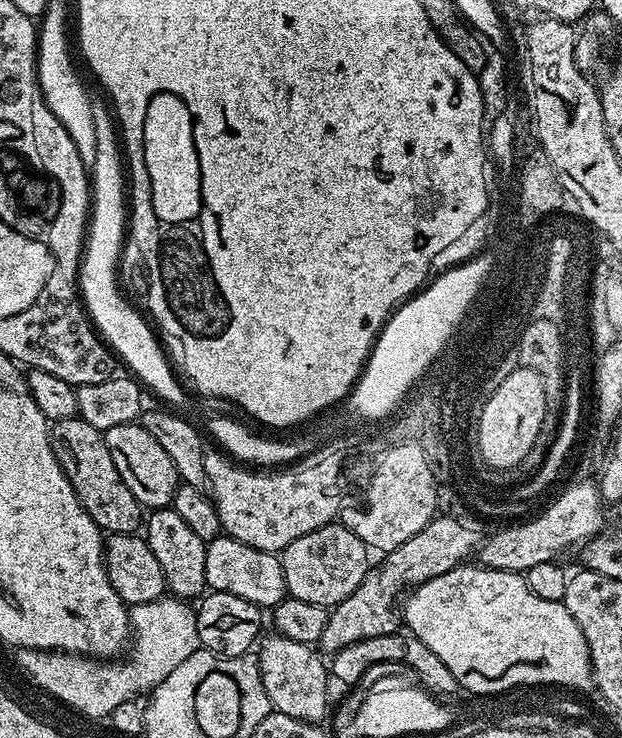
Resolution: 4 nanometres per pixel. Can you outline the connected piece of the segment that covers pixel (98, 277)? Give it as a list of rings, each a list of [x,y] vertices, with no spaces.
[[[90,204],[90,227],[86,232],[86,247],[82,257],[82,263],[78,273],[78,283],[82,293],[82,303],[99,335],[106,341],[109,349],[117,357],[124,359],[124,364],[129,373],[145,389],[153,388],[162,399],[165,405],[176,406],[172,404],[180,404],[184,400],[185,385],[176,381],[176,376],[172,373],[172,368],[168,365],[168,360],[164,357],[164,352],[160,349],[160,344],[156,341],[157,333],[154,331],[153,325],[147,319],[143,320],[126,301],[120,297],[120,292],[116,289],[116,276],[118,277],[118,265],[120,263],[120,249],[125,247],[126,240],[116,240],[116,242],[100,242],[100,210],[98,204]]]

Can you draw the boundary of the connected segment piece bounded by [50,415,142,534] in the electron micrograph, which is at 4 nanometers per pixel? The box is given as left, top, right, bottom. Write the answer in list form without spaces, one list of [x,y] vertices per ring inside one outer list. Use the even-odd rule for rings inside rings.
[[[77,415],[55,421],[50,431],[54,458],[58,458],[58,466],[62,466],[70,486],[74,486],[74,494],[82,502],[86,514],[94,518],[96,525],[105,533],[135,533],[139,529],[136,527],[139,524],[141,527],[142,524],[142,506],[136,501],[134,494],[130,494],[130,486],[122,482],[118,466],[114,466],[114,458],[110,458],[104,433]]]

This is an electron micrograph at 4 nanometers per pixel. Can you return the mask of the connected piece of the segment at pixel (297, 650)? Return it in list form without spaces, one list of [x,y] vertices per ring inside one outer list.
[[[279,634],[271,635],[265,635],[258,644],[260,677],[271,707],[282,714],[290,714],[290,718],[309,722],[323,721],[323,716],[330,712],[326,700],[326,680],[330,668],[325,657],[311,644],[294,642],[294,638]]]

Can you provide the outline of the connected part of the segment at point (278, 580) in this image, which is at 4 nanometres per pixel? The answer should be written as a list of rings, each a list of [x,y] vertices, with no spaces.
[[[223,534],[207,541],[206,585],[214,592],[225,592],[238,598],[246,598],[246,602],[255,604],[261,610],[275,608],[276,603],[284,599],[288,591],[277,553],[263,552],[254,546],[238,542],[233,536]]]

